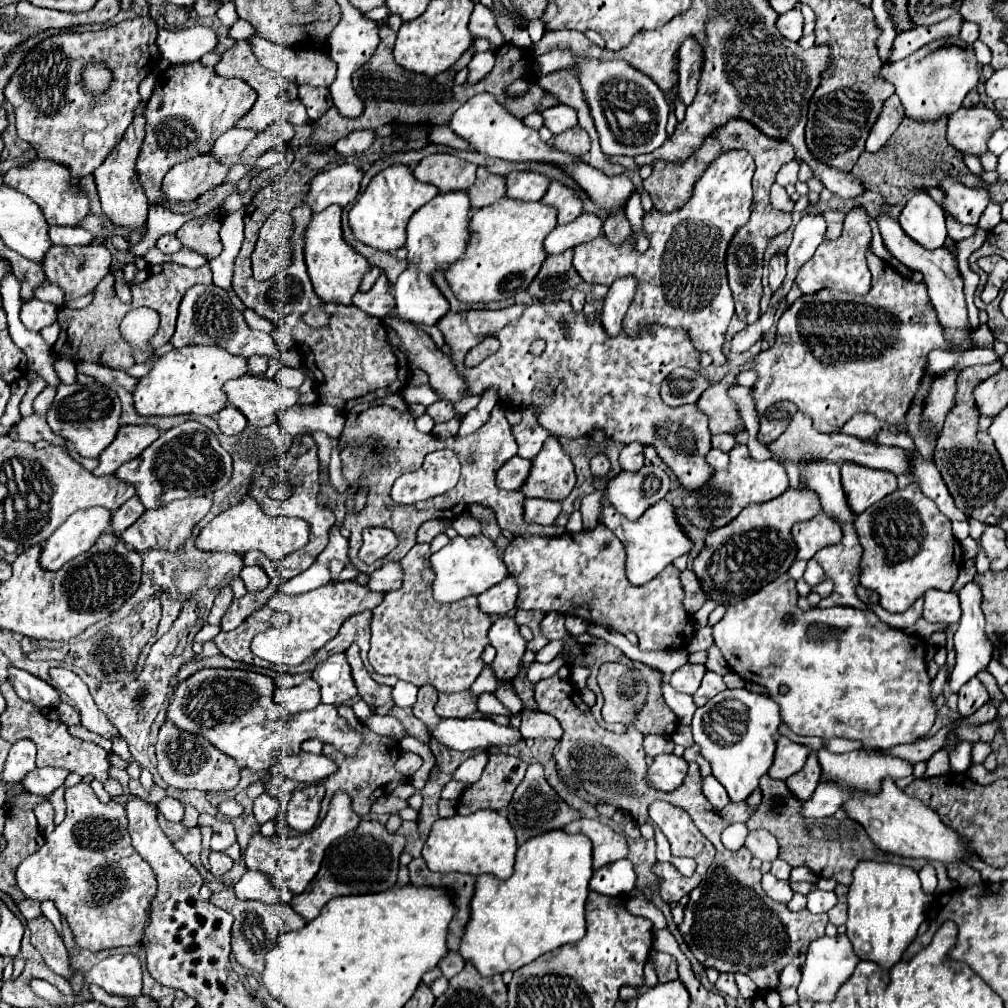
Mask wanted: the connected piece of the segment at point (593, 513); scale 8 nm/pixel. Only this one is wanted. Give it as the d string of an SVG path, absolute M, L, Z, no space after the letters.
M600 490L584 496L584 500L582 500L580 512L582 512L582 520L584 520L584 530L594 530L598 526L598 512L600 512L598 498L600 498Z

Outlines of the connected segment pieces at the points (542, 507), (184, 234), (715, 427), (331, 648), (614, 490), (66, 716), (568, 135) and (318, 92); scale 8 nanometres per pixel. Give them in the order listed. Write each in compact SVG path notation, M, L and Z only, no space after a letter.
M526 500L524 508L524 520L528 524L554 524L554 520L560 516L562 504L560 502L548 502L548 500Z
M192 218L190 222L186 222L178 232L178 240L182 242L182 246L192 248L200 254L204 254L208 260L216 258L222 252L222 242L220 242L220 218Z
M750 358L746 364L730 370L720 382L710 386L700 396L700 400L696 402L700 406L700 410L704 410L710 418L710 434L712 436L716 436L716 434L736 434L744 426L744 420L740 418L738 406L730 400L728 390L730 390L730 386L738 384L736 376L740 372L746 372L746 370L752 370L752 368L754 368L754 358Z
M364 612L358 614L356 618L348 618L348 622L344 622L342 630L336 634L334 640L330 640L322 650L316 652L316 656L310 656L306 662L303 662L298 668L292 668L292 672L304 672L304 670L314 670L314 664L324 662L326 658L330 658L332 654L338 652L346 652L350 648L350 644L358 644L360 646L360 656L366 669L373 674L372 678L378 684L386 684L386 686L394 686L398 680L392 676L378 676L370 665L368 654L370 649L370 616L372 612Z
M644 464L638 472L620 472L620 476L610 480L606 494L620 514L636 520L654 502L662 500L668 490L668 474L654 464Z
M62 702L62 706L58 708L58 714L60 714L60 718L62 718L62 722L64 722L66 726L80 724L80 714L78 714L78 710L72 708L72 706L66 704L66 702Z
M574 126L572 130L558 134L554 138L554 146L562 152L568 152L568 154L580 158L580 156L586 156L590 152L590 138L588 138L586 130L582 130L580 126Z
M300 86L300 100L304 102L306 110L308 110L308 120L316 122L318 118L322 118L332 106L332 98L330 92L324 88L314 88L314 86Z

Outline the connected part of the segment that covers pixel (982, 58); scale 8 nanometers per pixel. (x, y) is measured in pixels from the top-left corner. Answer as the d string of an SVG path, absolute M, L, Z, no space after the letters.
M978 40L978 42L974 42L972 46L974 46L974 52L976 52L976 60L978 60L978 64L982 64L982 66L990 64L990 58L992 58L990 48L988 48L986 44L982 44L980 40Z

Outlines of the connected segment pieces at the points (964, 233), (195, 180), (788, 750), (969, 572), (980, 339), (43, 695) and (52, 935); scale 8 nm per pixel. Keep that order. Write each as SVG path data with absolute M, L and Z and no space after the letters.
M948 218L948 236L954 240L954 242L960 242L964 238L968 238L970 234L976 232L976 226L964 226L952 218Z
M210 154L180 162L168 170L162 182L164 196L172 202L198 200L204 192L224 182L228 166L214 160Z
M780 736L776 740L776 754L774 754L774 764L768 770L768 776L774 780L788 780L792 774L802 770L806 764L806 758L810 754L808 746L796 744L788 740L786 736Z
M966 560L964 562L964 566L962 566L962 570L960 570L960 574L958 574L958 578L956 578L956 582L954 582L954 586L952 586L952 590L962 590L964 588L964 584L966 582L970 582L972 578L974 578L974 574L976 574L976 568L974 568L974 560Z
M982 324L978 330L972 330L972 338L974 338L976 346L982 346L982 348L992 348L992 344L996 340L996 338L992 338L992 332L986 324Z
M12 668L12 684L18 696L34 706L46 706L46 708L60 706L60 692L54 686L50 686L48 682L32 676L30 672Z
M40 914L34 920L26 922L30 932L32 932L32 944L38 948L38 952L42 954L42 958L48 962L48 968L64 978L70 978L68 974L68 952L62 944L62 938L58 936L58 932L54 930L52 922Z

